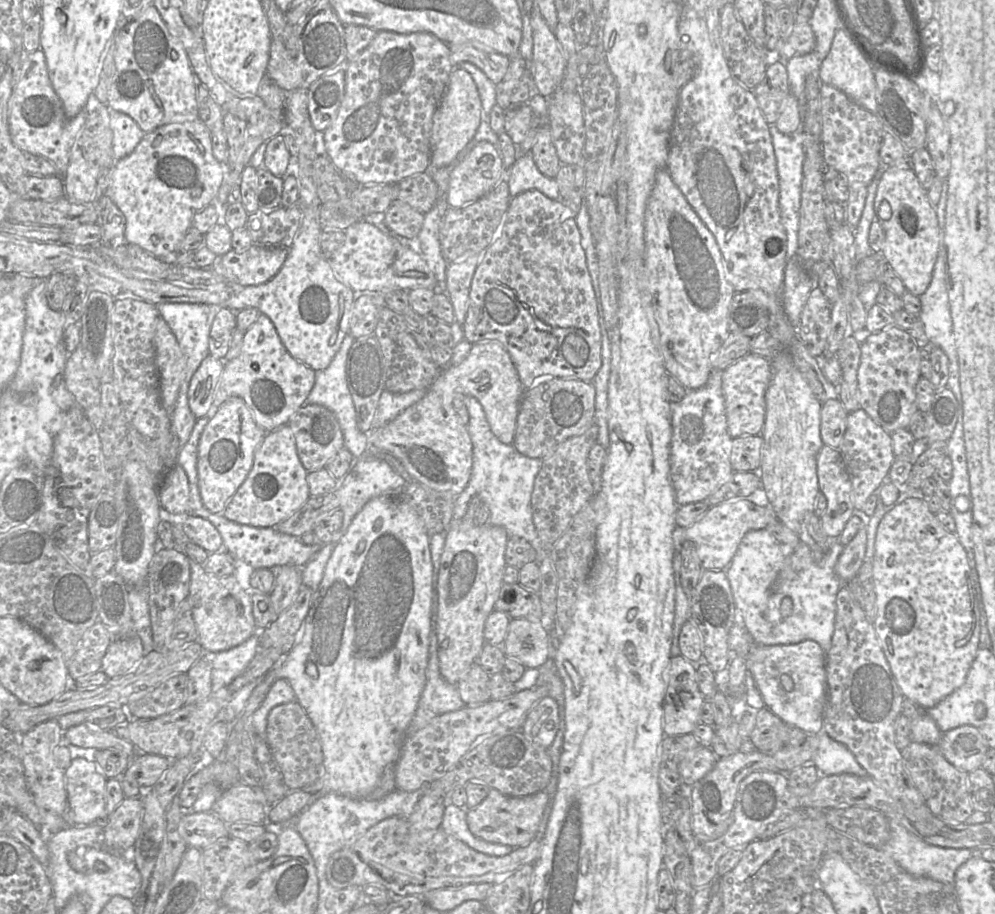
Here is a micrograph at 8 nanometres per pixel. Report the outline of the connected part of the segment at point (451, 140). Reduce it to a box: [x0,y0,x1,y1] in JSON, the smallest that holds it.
[430,67,482,169]

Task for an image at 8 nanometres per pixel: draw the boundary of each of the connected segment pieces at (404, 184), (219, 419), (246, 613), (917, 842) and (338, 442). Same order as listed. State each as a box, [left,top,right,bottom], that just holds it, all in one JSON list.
[[397,171,438,214],[197,396,266,513],[188,559,257,652],[882,819,972,884],[290,404,344,472]]

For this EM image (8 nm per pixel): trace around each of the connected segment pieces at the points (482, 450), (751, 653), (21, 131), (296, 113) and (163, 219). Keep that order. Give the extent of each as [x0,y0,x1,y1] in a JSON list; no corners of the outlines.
[[453,396,547,559],[728,621,828,734],[8,49,87,178],[224,88,354,371],[108,119,225,258]]

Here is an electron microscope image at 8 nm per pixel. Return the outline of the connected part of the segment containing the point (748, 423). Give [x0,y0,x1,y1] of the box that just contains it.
[722,353,771,439]

